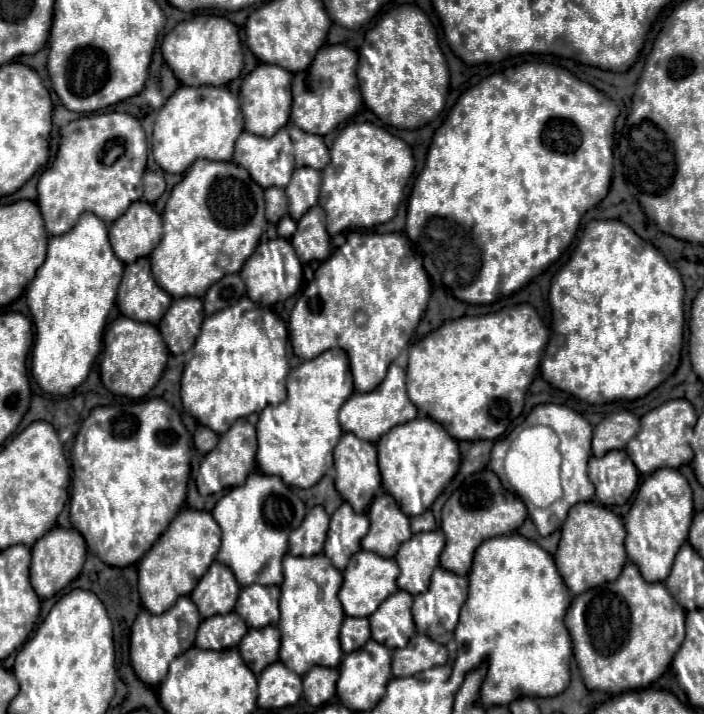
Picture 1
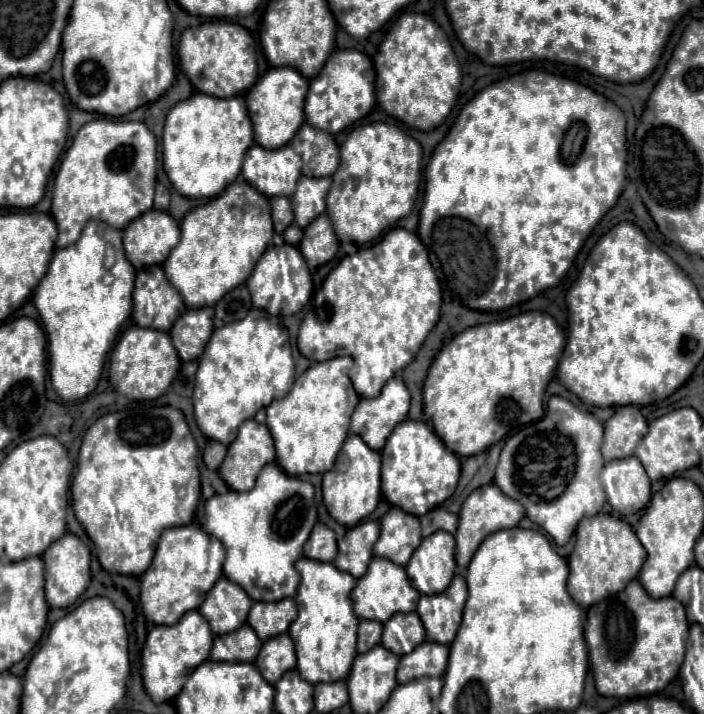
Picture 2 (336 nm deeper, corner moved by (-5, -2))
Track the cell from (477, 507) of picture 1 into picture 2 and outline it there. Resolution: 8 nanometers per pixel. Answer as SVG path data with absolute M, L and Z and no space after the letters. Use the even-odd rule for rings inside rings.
M488 484L482 486L478 490L474 490L462 504L460 510L460 522L458 522L458 532L456 532L456 562L458 566L466 568L478 548L478 544L492 532L504 530L504 528L514 528L518 526L518 522L524 516L524 508L522 504L518 504L516 500L510 500L504 492L498 492L496 484Z

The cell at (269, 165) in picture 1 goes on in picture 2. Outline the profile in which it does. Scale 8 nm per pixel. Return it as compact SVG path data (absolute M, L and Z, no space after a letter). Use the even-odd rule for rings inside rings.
M254 144L242 166L242 176L248 184L254 184L264 196L286 196L294 194L296 182L300 178L302 158L292 146L282 146L278 150L266 150Z

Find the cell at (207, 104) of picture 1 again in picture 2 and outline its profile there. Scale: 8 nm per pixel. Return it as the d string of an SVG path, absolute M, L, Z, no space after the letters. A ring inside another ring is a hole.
M194 92L188 100L178 102L166 116L164 136L162 136L162 162L164 170L178 194L186 198L214 198L226 184L234 182L242 168L242 156L252 144L252 124L246 112L246 102L242 96L216 98L202 92Z

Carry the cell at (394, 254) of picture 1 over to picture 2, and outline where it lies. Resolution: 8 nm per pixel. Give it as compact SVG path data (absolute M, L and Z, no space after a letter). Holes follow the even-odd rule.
M394 228L390 230L378 244L374 246L368 246L368 248L360 248L356 254L352 256L346 256L342 258L342 262L328 274L328 278L324 280L324 284L315 291L312 298L312 310L310 314L306 314L302 326L300 326L300 332L298 332L298 350L310 358L310 360L316 360L316 362L322 362L322 360L330 360L334 356L350 356L354 360L354 366L352 366L352 384L356 388L356 392L362 396L362 398L374 398L378 396L378 392L382 390L382 386L386 384L386 380L390 380L392 376L396 376L396 372L400 372L402 368L406 368L412 358L416 356L416 352L420 350L422 342L426 340L428 332L436 326L436 322L440 320L440 306L442 306L442 290L440 290L440 284L436 276L435 270L428 260L428 252L424 248L424 244L420 242L418 234L416 232L410 232L410 230L404 230L404 228Z

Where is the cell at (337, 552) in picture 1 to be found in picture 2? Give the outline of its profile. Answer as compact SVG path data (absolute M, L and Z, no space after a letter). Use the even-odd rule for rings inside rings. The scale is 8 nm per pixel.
M372 520L360 522L358 526L350 528L346 536L338 542L338 556L334 560L334 566L342 572L350 572L350 576L354 578L364 576L376 540L378 540L378 524Z

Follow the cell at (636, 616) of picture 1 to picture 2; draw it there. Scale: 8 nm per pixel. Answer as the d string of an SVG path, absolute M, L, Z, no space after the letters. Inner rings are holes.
M638 580L616 596L590 606L584 630L596 688L602 696L638 698L664 690L684 662L688 620L682 604L672 596L654 600Z

